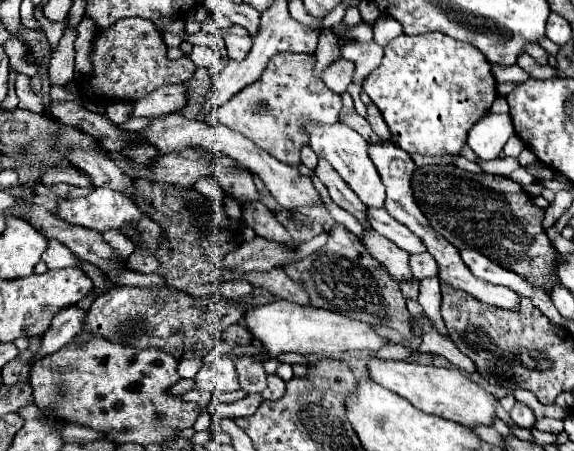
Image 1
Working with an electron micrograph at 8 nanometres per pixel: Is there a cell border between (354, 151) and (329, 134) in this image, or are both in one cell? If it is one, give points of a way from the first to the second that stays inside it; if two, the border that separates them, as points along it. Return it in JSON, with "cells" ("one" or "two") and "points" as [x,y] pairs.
{"cells":"one","points":[[341,145]]}

